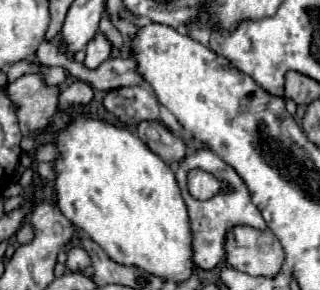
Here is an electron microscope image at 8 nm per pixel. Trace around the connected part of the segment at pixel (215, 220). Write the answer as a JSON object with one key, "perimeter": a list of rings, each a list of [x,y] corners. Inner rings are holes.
{"perimeter":[[[202,148],[190,156],[186,156],[186,162],[178,164],[176,168],[176,180],[178,180],[178,186],[182,190],[182,198],[186,202],[186,208],[188,208],[188,218],[190,218],[190,230],[192,230],[192,252],[194,252],[194,264],[198,268],[204,268],[204,270],[212,270],[222,258],[222,234],[226,234],[226,230],[230,226],[236,226],[236,224],[246,224],[246,226],[254,226],[254,228],[260,228],[264,230],[266,228],[266,222],[260,214],[260,210],[252,204],[250,200],[250,192],[244,184],[244,180],[236,174],[236,170],[232,166],[228,166],[222,158],[218,158],[212,150],[208,148]],[[194,168],[200,168],[208,174],[212,174],[214,178],[226,182],[226,190],[222,190],[220,194],[212,196],[210,200],[204,200],[204,202],[198,202],[190,196],[188,192],[188,186],[186,186],[186,176],[190,170]]]}

